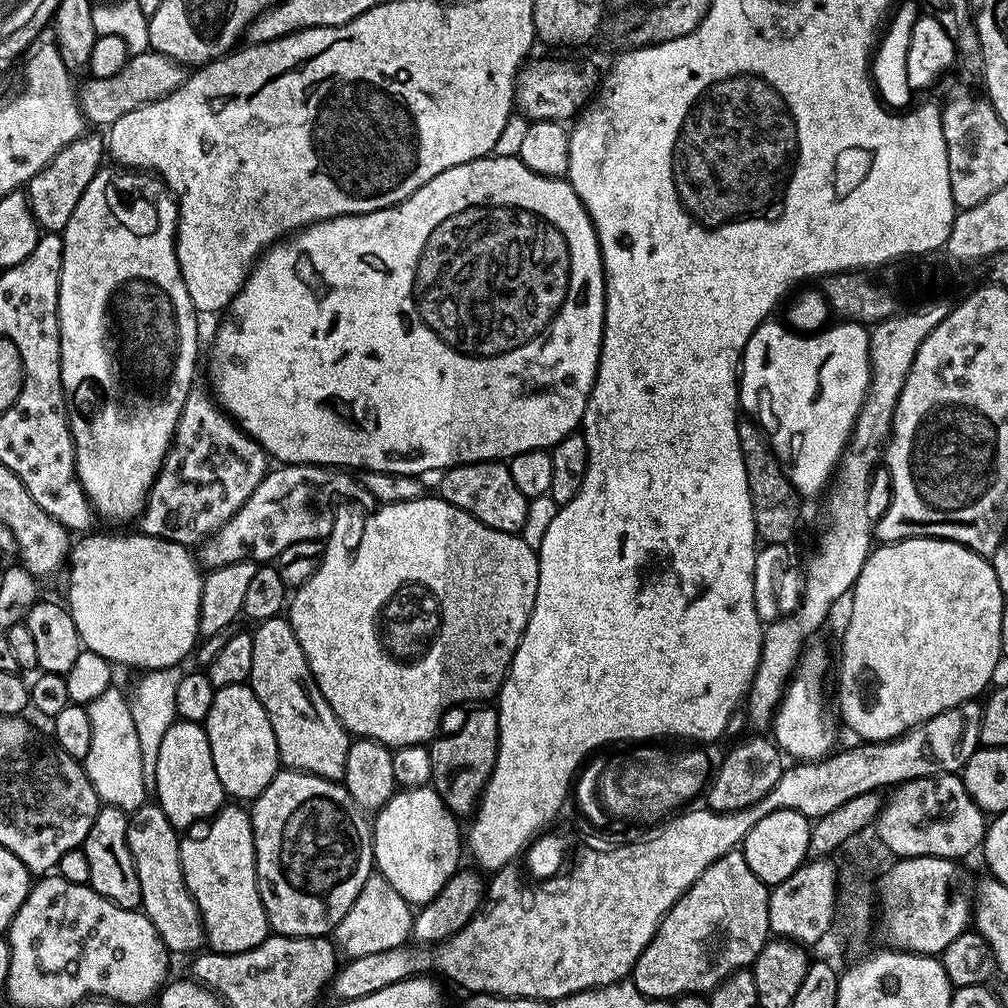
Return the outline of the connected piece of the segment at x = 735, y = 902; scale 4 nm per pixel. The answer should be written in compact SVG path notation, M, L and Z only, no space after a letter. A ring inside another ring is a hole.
M743 851L727 852L722 858L718 858L718 862L714 862L704 871L702 878L698 878L698 882L694 882L694 886L690 886L690 890L686 890L686 894L682 894L682 898L678 898L678 902L664 916L664 921L660 923L660 929L654 934L654 938L646 946L646 950L642 950L638 962L633 966L630 983L641 994L650 997L652 1000L672 1002L675 1001L676 997L686 994L711 994L728 976L755 964L764 947L768 945L770 939L769 891L769 885L762 883L758 874L754 874L754 870L750 870L750 862L746 862Z

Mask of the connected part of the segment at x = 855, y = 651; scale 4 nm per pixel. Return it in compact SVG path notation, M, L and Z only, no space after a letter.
M933 536L895 540L892 544L881 543L873 547L872 553L866 558L866 566L850 593L851 600L852 617L848 620L848 637L844 640L844 657L840 660L839 715L842 720L844 715L849 730L857 732L861 741L895 740L954 706L964 704L967 700L976 700L979 692L983 693L993 683L992 675L1002 659L1002 610L1006 606L1006 593L1002 586L998 586L998 574L994 574L991 559L980 556L958 542L939 540Z

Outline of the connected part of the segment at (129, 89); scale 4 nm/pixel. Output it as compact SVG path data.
M145 50L137 54L129 55L128 64L120 70L114 78L88 78L78 88L80 98L80 111L84 113L84 119L89 125L104 124L110 126L130 114L130 110L138 110L138 106L146 106L150 102L158 102L158 98L166 98L174 90L178 90L186 79L185 65L176 60L166 58L162 54Z

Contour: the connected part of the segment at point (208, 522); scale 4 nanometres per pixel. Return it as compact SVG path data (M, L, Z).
M193 386L186 398L184 413L176 427L172 448L168 452L160 473L148 491L148 501L139 517L139 531L147 536L160 536L170 542L187 546L200 546L212 539L222 525L230 522L234 514L258 490L258 482L270 471L270 457L253 436L243 432L235 420L216 403L207 387Z

